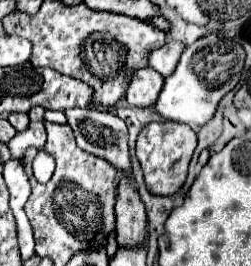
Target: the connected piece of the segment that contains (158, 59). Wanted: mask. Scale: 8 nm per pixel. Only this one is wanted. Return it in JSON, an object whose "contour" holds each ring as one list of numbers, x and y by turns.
{"contour":[[167,41,163,47,151,51,151,55,149,55,149,67,155,69,157,73,161,73,163,77,169,77,175,71,177,61,179,61,183,49,185,49,183,43,179,43,179,41]]}

